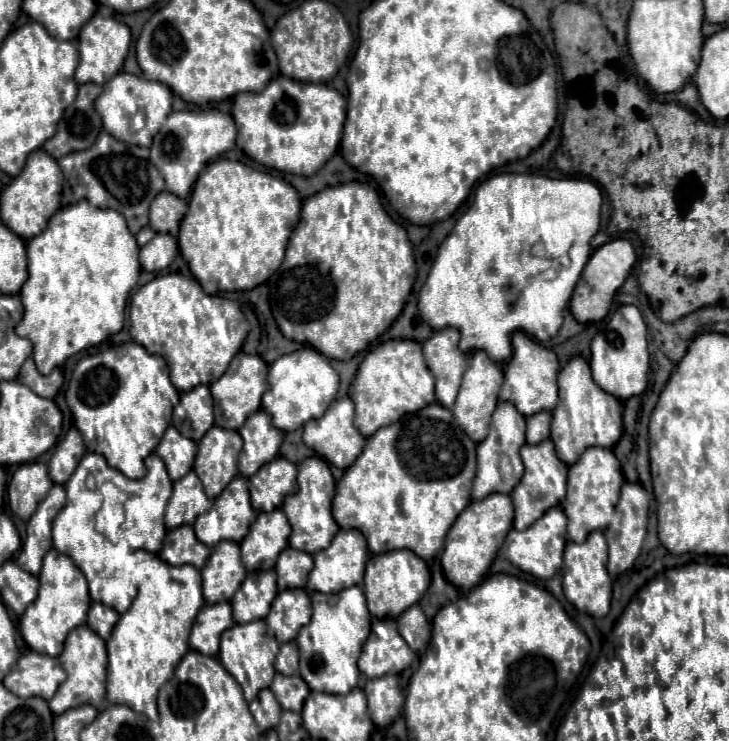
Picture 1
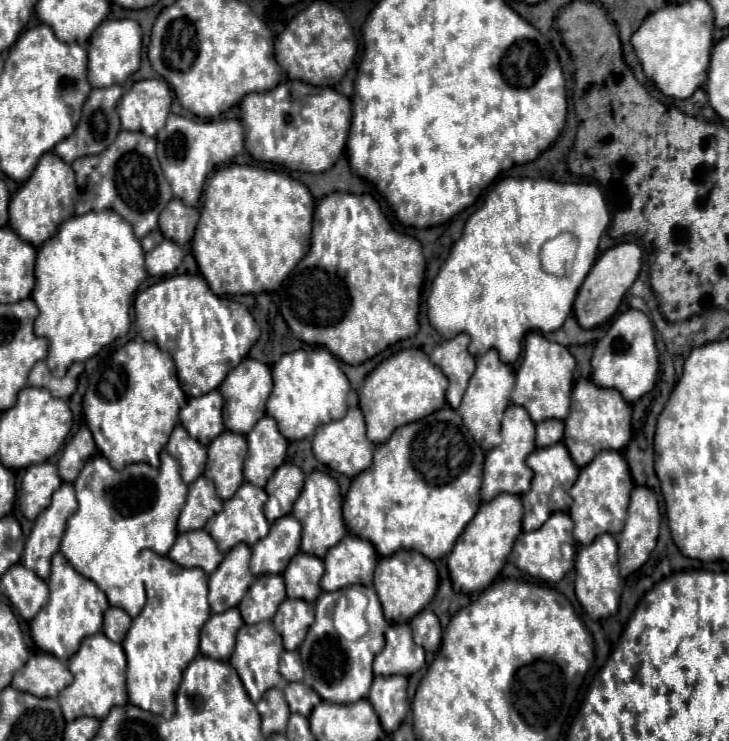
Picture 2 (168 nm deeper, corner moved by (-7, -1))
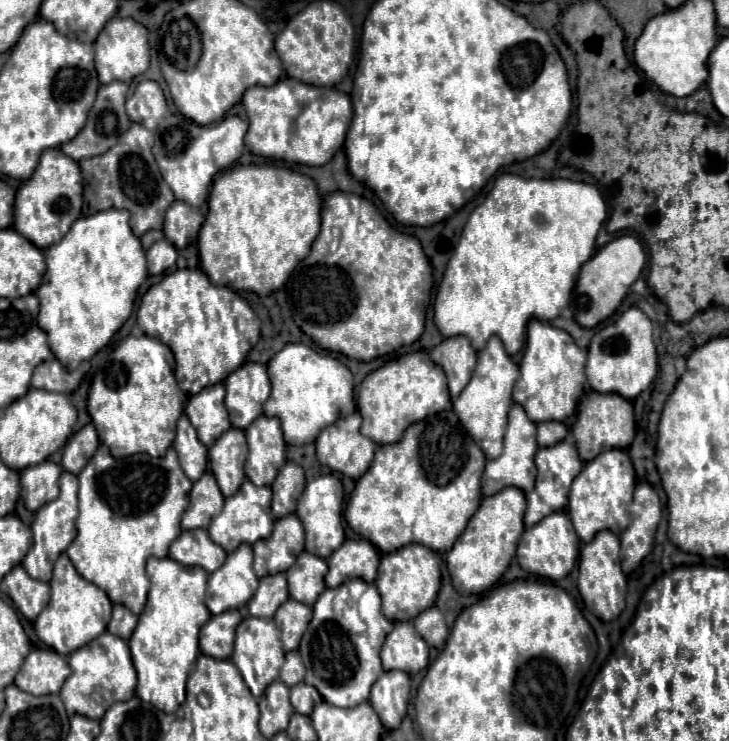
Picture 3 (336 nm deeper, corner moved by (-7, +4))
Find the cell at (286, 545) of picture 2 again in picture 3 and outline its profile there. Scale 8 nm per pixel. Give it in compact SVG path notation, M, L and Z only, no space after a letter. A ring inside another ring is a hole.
M288 514L286 518L276 520L274 532L258 540L254 546L254 572L258 578L266 574L286 572L294 558L304 550L304 530L302 522L298 522L296 514Z

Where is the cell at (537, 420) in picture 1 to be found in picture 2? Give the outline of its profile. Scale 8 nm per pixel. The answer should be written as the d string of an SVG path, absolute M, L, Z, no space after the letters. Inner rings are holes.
M548 419L536 425L536 447L550 447L564 437L564 421Z

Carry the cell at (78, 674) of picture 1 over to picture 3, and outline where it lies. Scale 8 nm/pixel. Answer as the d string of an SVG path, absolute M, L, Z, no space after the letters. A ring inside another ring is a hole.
M102 632L90 644L74 650L70 654L68 662L70 662L72 674L70 674L70 678L66 678L60 698L70 716L82 714L82 716L100 720L102 714L114 702L130 700L134 696L136 670L132 666L130 648L128 648L126 640L114 638L114 634L110 634L110 632Z

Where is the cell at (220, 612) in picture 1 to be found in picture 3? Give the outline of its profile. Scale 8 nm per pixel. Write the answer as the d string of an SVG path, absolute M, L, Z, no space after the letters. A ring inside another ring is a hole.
M226 610L212 616L200 630L200 650L212 658L230 658L238 622L242 622L238 610Z

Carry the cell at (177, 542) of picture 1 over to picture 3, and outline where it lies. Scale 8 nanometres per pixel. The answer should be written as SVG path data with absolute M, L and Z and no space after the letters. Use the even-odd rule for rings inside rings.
M204 528L184 530L170 546L170 558L184 566L202 566L206 572L214 572L226 560L226 552L210 540Z

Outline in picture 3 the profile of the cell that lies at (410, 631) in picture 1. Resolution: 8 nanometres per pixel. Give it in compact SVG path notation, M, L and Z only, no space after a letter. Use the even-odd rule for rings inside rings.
M436 606L418 614L418 618L414 618L414 628L428 642L428 646L438 648L438 650L444 648L444 642L448 636L448 626L444 622L442 612Z

